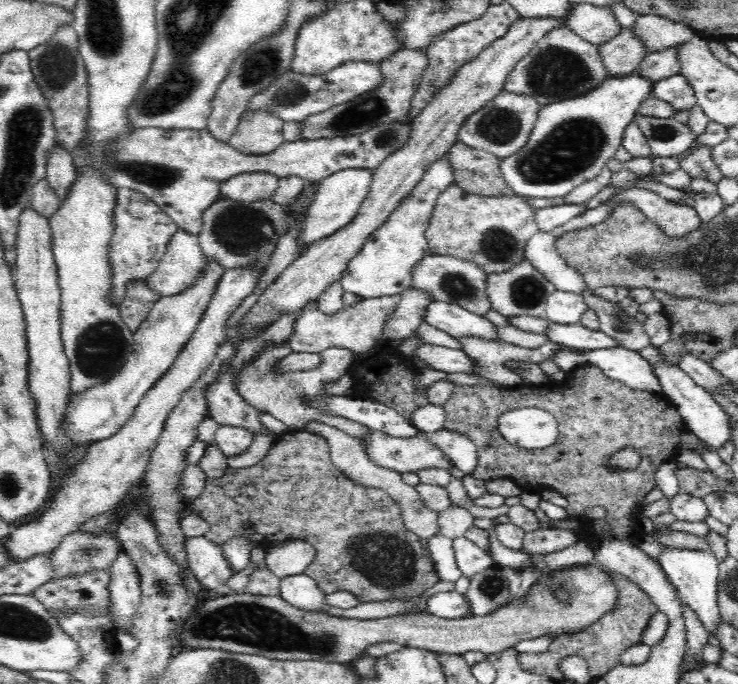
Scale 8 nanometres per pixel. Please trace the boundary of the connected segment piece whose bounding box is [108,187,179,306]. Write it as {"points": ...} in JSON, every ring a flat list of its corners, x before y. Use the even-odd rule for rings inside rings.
{"points":[[126,187,119,188,116,194,115,234,109,247,108,261,113,273,113,291,110,301,119,304,126,291,126,284,134,280,147,280,159,266,160,259,166,252,168,242,176,234,178,226,160,210,154,202,141,192]]}

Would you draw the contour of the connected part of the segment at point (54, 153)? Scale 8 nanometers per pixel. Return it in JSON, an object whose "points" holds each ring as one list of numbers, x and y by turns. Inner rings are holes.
{"points":[[60,145,51,148,48,153,46,179,61,202,64,202,63,198,67,195,69,186,75,181,76,175,76,167,70,151]]}

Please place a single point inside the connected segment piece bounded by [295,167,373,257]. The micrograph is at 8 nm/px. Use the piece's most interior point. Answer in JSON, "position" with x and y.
{"position":[338,199]}

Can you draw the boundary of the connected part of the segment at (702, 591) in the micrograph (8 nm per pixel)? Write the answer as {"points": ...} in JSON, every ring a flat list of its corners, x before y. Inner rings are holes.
{"points":[[664,545,664,552,660,554,659,562,670,582,677,588,681,602,696,613,709,636,715,636,716,628,718,628,721,620,720,609,718,608,720,563,714,557,710,548,708,550,680,550,673,546]]}

